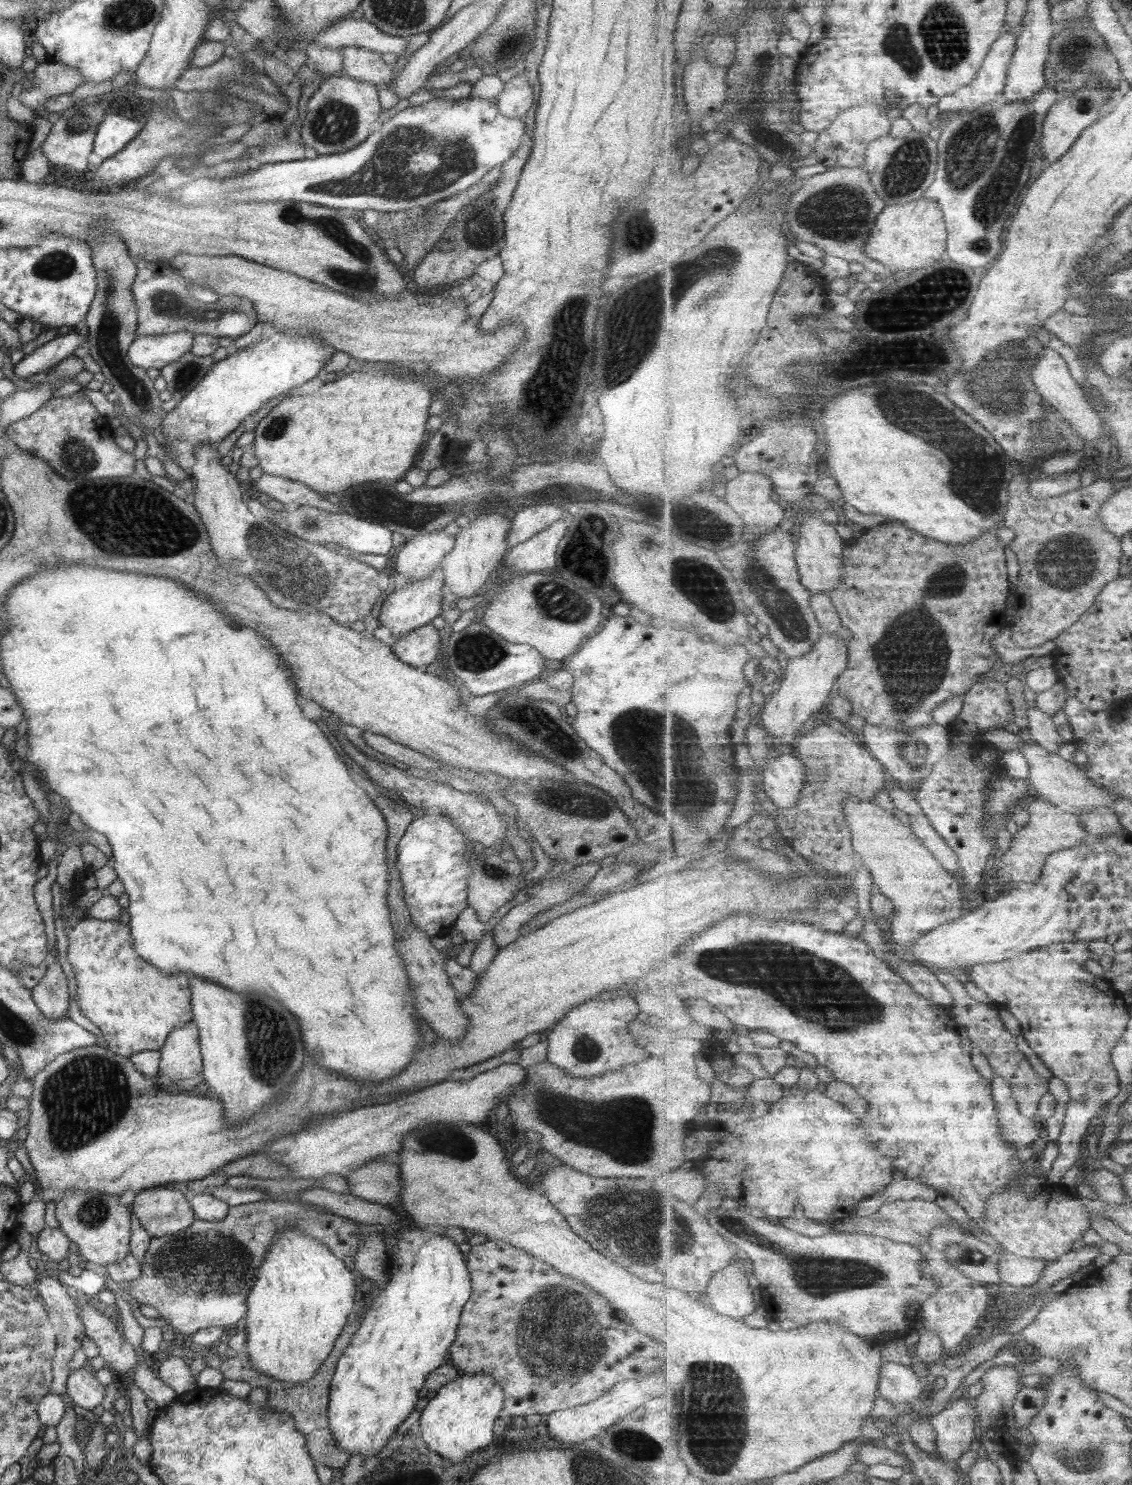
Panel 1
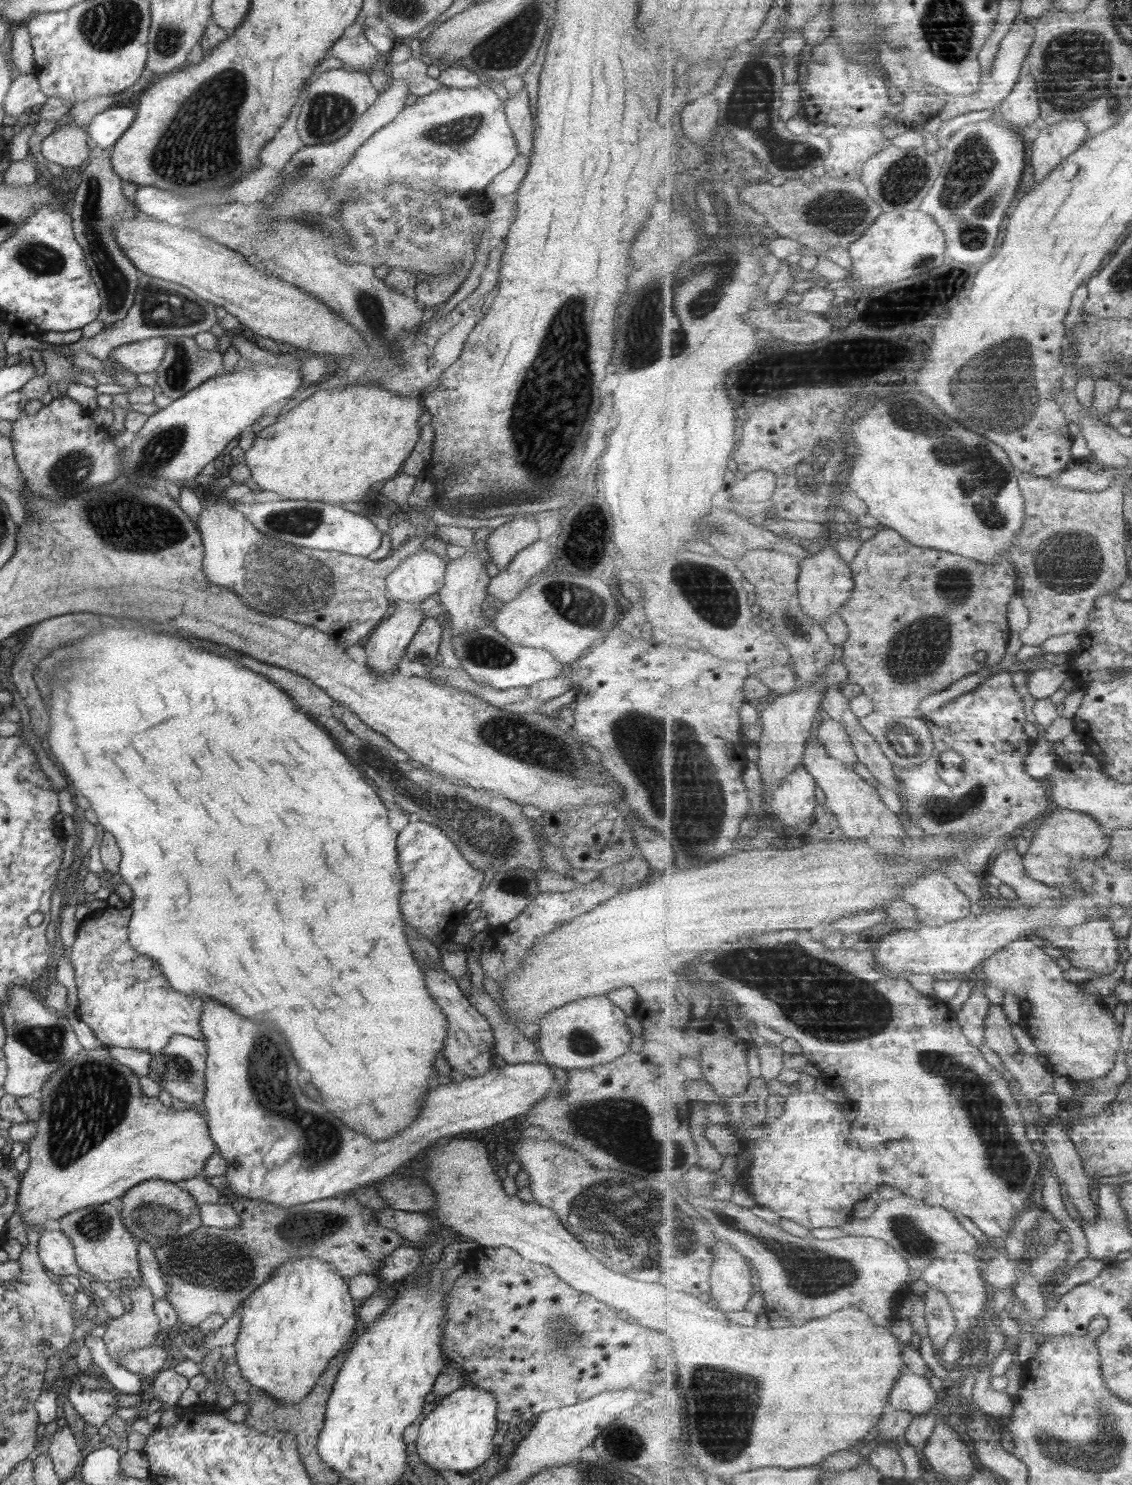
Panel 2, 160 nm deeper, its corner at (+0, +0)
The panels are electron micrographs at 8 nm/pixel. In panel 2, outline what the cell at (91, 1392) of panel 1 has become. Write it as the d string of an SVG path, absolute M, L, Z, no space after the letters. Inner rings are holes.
M76 1384L69 1386L66 1393L67 1400L86 1426L103 1426L118 1407L117 1396L111 1393L109 1388L85 1390Z

